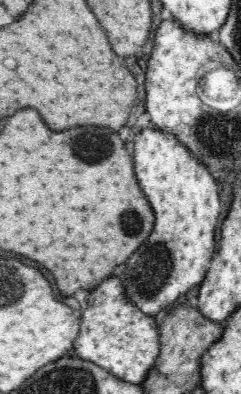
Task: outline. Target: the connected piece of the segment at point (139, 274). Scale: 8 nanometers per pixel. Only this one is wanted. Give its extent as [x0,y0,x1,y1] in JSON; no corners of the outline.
[122,126,220,317]

